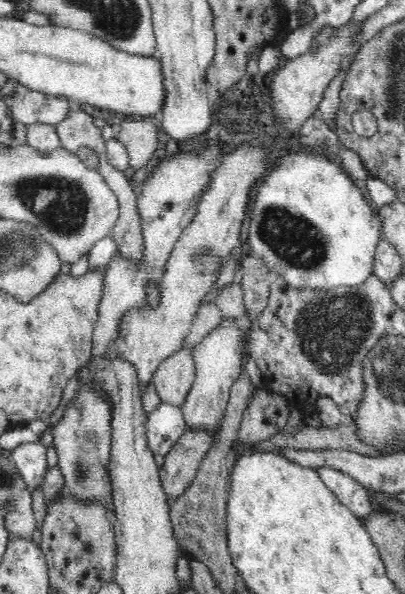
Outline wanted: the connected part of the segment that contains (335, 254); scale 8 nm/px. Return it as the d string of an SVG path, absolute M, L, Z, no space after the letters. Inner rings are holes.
M320 151L310 153L289 152L275 168L268 171L263 183L258 187L253 199L254 207L250 215L249 243L250 249L254 254L262 255L267 265L274 272L275 276L280 275L286 278L288 284L297 288L312 288L313 290L343 289L344 287L356 287L362 285L369 277L372 277L377 255L378 245L383 234L381 227L376 225L376 219L372 213L373 207L369 205L364 197L364 193L359 183L353 181L350 176L342 169L340 162L331 158Z

